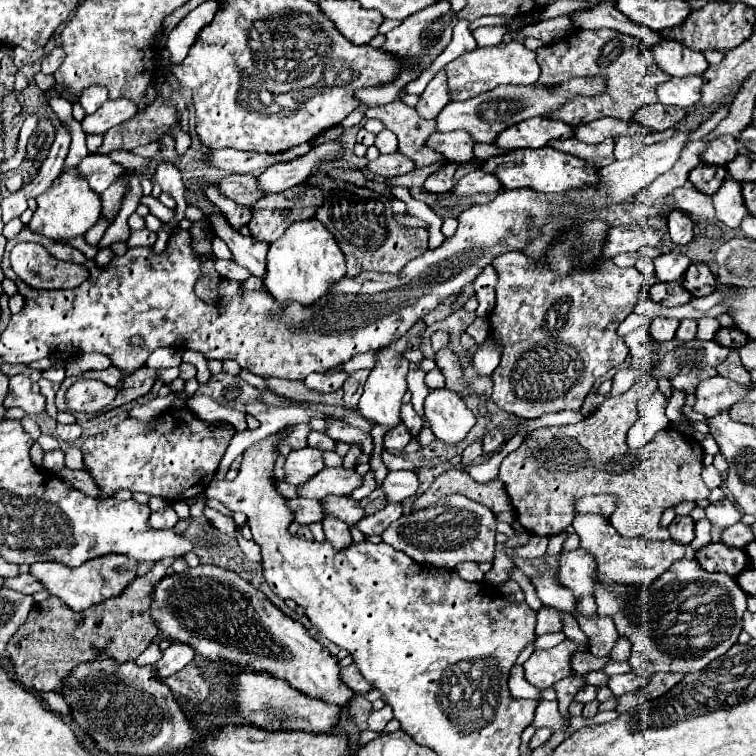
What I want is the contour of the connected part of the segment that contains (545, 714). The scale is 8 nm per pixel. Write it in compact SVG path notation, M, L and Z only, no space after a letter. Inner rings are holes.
M540 701L536 708L532 724L536 728L547 727L553 732L557 730L567 730L569 728L569 724L566 726L559 712L557 701Z

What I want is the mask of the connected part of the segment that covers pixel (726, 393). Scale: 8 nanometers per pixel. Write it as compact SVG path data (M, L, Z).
M724 376L708 378L708 380L700 382L696 392L694 392L696 394L694 410L698 414L704 414L710 418L712 414L718 414L720 410L730 410L752 388L754 388L754 384L740 386L740 384L736 384Z

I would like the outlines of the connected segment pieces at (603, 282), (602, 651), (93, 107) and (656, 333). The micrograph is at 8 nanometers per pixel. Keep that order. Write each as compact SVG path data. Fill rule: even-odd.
M508 252L496 256L492 266L498 274L496 306L490 312L492 336L502 340L502 360L494 372L492 400L518 418L538 418L546 412L578 410L592 390L594 382L610 368L628 358L628 348L618 336L620 322L634 310L638 292L644 284L642 274L632 268L618 268L612 260L602 260L596 270L584 274L568 274L568 278L552 276L542 262L526 258L522 252Z
M578 616L578 624L582 632L588 636L590 642L590 652L594 656L608 656L612 646L618 640L618 632L614 628L614 622L606 616Z
M88 86L88 90L84 90L80 96L80 104L86 110L86 114L94 114L106 100L108 92L104 90L104 86Z
M654 318L652 320L652 338L656 342L672 340L678 326L680 326L680 320L676 320L676 318Z

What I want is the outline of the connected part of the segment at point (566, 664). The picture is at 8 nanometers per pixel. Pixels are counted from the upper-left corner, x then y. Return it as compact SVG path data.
M570 638L550 650L534 650L532 656L524 662L526 680L538 690L552 688L558 680L570 676L570 658L576 652L582 652L582 648Z

